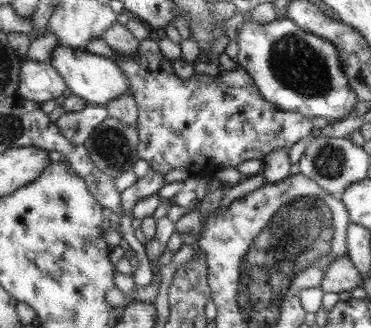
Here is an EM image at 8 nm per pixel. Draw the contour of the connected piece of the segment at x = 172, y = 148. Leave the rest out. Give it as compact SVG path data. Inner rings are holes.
M149 38L138 42L134 59L118 57L99 39L90 41L87 46L87 53L119 63L120 70L127 76L137 109L137 156L162 176L172 169L186 169L196 174L218 167L235 168L248 159L262 162L275 149L289 150L313 129L311 118L278 109L266 101L252 78L239 66L214 77L196 73L180 79L174 74L171 61L159 53L156 42Z

